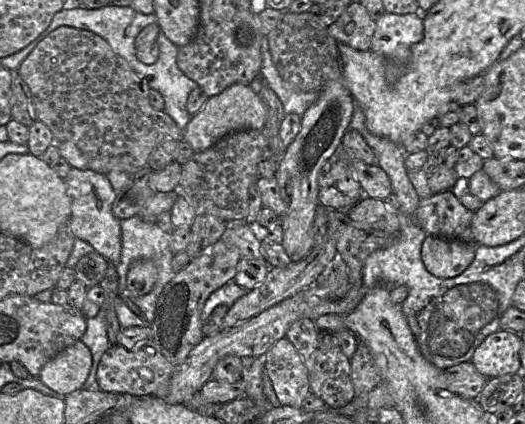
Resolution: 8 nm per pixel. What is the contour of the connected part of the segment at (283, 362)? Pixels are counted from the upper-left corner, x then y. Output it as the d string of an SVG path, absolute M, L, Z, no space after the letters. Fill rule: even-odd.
M286 337L280 338L264 355L265 372L282 406L302 408L310 391L306 366Z

